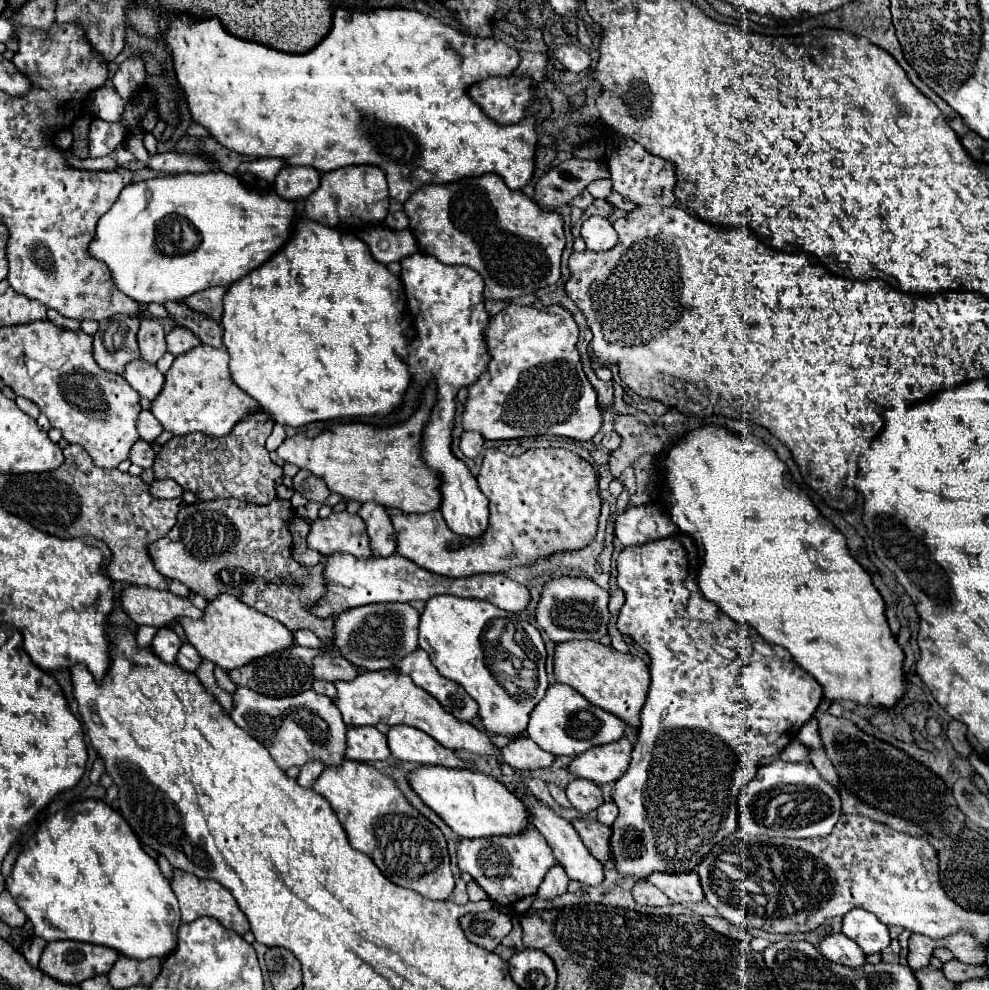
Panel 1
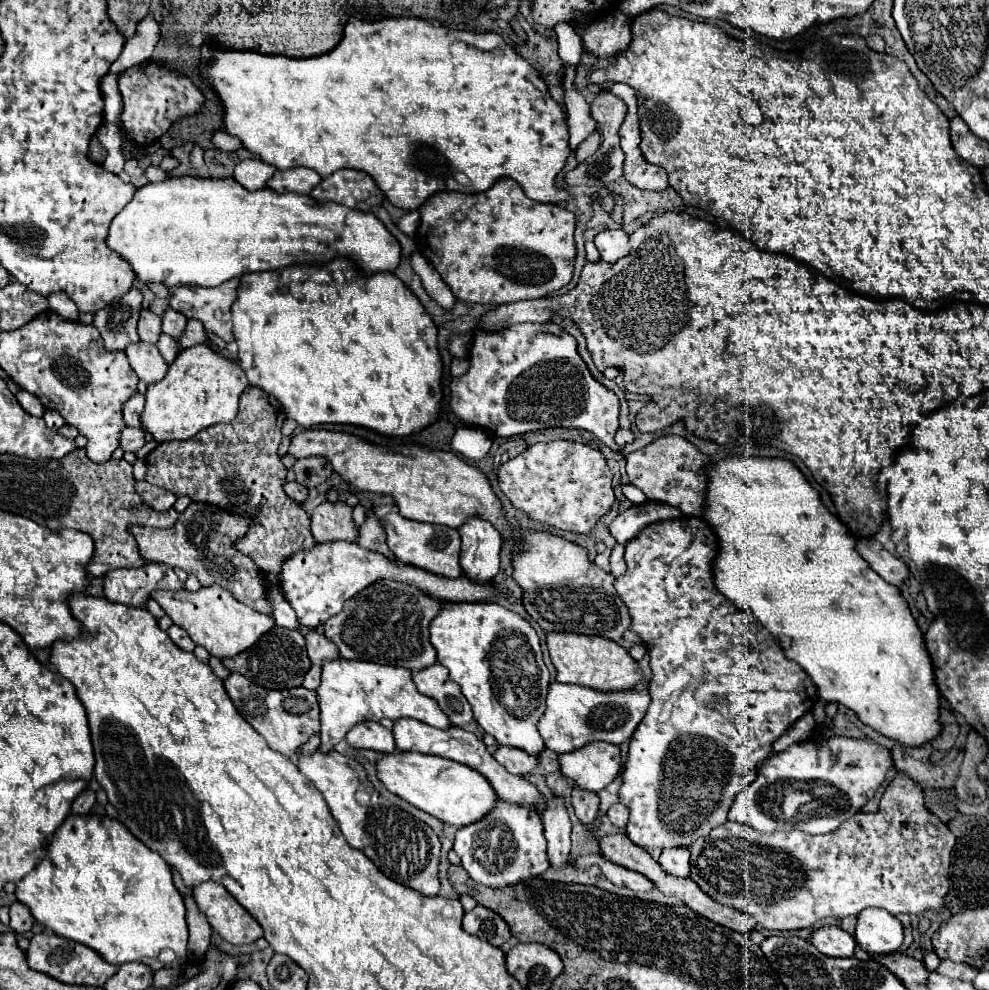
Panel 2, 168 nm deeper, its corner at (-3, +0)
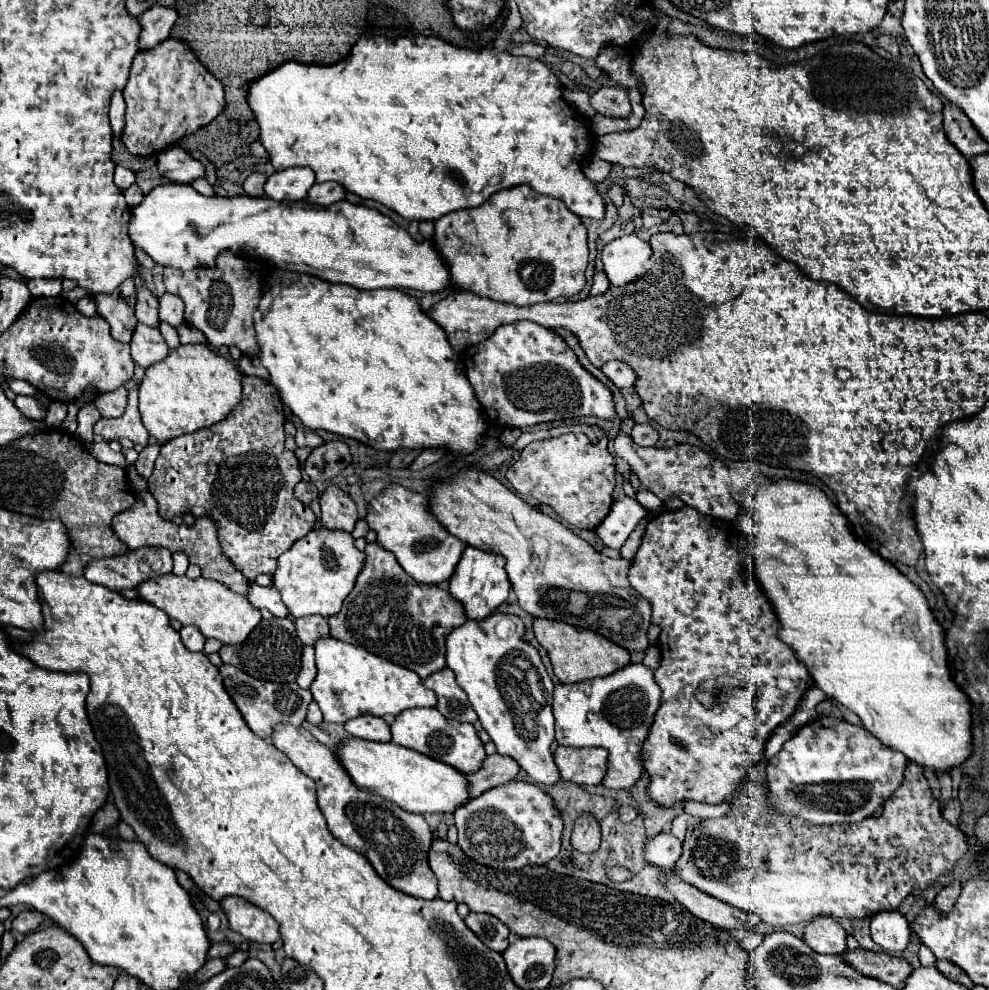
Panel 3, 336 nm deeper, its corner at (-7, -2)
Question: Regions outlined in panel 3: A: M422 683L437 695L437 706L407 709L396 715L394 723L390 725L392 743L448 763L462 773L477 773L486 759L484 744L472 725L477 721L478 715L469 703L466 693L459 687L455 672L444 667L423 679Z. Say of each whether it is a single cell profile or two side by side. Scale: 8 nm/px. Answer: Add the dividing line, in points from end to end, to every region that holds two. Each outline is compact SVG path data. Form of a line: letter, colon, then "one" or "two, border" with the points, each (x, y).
A: two, border (435, 708), (447, 718), (471, 724)

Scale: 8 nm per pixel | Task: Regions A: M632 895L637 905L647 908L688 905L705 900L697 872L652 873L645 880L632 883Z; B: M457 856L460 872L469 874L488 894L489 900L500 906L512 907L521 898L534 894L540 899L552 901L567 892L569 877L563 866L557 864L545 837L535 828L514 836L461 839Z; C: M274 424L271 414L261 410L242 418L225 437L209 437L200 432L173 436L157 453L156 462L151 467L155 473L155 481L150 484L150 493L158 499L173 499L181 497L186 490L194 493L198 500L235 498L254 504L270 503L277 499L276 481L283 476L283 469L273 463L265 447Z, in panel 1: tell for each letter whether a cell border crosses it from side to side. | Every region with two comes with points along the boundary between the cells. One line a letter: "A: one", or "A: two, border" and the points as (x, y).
A: two, border (644, 881), (655, 885), (673, 903)
B: two, border (557, 864), (545, 874), (535, 893)
C: two, border (155, 480), (171, 478), (183, 490)

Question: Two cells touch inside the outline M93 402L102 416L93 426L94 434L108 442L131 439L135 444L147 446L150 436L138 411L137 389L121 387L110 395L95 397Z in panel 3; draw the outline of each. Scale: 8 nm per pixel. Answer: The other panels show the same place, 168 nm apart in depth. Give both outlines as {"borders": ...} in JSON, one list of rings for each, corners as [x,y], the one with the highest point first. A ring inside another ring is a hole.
{"borders":[[[[125,387],[112,391],[112,394],[103,394],[95,397],[94,405],[102,418],[116,418],[123,415],[128,405],[129,390]]],[[[129,390],[128,405],[120,417],[102,418],[93,426],[94,434],[101,435],[105,441],[131,439],[133,443],[147,446],[149,433],[141,421],[138,411],[138,390]]]]}

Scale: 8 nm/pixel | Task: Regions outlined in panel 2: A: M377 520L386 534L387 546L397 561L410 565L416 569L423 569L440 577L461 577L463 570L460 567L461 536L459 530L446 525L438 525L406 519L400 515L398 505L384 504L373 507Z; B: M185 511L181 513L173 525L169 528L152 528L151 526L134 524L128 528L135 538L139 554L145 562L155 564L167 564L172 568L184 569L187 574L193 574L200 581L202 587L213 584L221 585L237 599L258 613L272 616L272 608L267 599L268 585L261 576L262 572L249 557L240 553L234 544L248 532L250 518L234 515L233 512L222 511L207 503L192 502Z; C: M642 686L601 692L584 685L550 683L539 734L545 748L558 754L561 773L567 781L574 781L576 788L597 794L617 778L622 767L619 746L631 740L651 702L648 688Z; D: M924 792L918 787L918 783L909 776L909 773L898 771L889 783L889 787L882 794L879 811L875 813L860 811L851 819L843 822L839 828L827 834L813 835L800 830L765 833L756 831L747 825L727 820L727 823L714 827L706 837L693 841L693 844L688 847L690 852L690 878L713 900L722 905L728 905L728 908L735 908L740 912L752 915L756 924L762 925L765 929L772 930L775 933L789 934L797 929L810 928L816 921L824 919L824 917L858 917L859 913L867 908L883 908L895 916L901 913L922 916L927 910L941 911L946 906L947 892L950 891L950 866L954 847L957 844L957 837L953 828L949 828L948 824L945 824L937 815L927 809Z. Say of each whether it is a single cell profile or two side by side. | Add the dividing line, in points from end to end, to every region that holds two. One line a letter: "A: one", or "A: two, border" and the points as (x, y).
A: one
B: one
C: two, border (618, 746), (610, 742), (598, 740), (588, 742), (575, 750), (558, 754)
D: one

